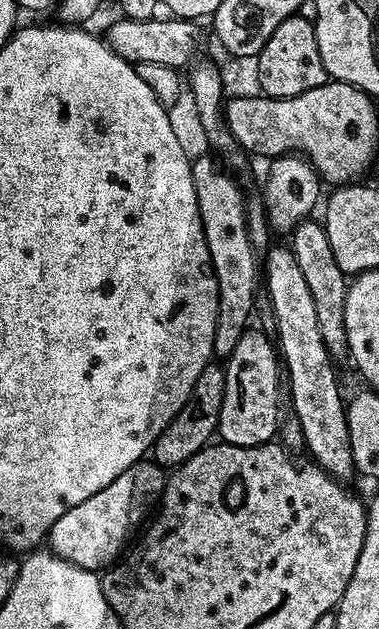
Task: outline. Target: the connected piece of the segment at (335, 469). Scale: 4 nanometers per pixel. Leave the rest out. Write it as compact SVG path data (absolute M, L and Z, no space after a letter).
M270 245L264 255L263 290L269 293L268 309L277 324L275 342L287 375L287 398L293 401L291 414L301 425L304 449L309 450L308 457L332 478L342 484L348 483L348 478L354 477L355 467L345 415L347 402L344 397L341 399L341 386L337 383L337 370L333 367L336 365L319 332L315 303L307 289L307 279L299 264L295 264L295 256L288 245Z

